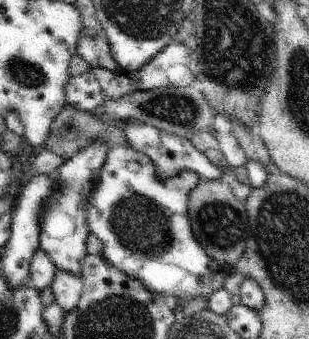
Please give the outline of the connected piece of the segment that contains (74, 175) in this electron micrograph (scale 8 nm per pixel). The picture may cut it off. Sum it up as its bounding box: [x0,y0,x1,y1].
[39,143,110,276]

